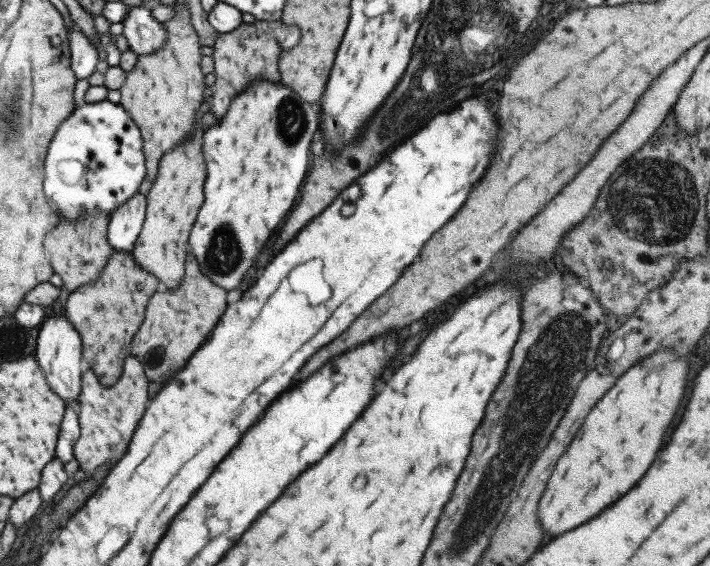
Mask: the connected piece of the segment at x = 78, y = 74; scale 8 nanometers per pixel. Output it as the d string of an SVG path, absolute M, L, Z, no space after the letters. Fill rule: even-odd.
M71 25L66 28L66 40L69 49L70 69L76 80L91 76L97 64L97 50L87 39L79 27Z

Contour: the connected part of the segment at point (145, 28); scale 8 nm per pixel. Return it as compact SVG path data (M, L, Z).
M133 6L125 13L121 20L122 34L126 38L128 48L136 55L148 55L154 50L157 50L163 43L166 37L166 30L162 22L157 22L151 17L151 13L142 7Z

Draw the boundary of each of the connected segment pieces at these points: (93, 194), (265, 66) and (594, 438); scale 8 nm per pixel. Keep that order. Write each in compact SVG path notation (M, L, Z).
M105 99L75 106L71 114L56 128L44 158L42 189L59 218L75 220L91 211L103 211L109 216L118 204L139 192L145 175L142 141L137 125L121 105Z
M255 20L251 23L241 23L231 32L219 33L211 45L213 52L213 74L215 82L210 96L210 112L219 120L227 110L230 100L248 86L252 80L280 82L277 68L279 53L292 48L300 39L300 30L294 24L289 26L277 20Z
M669 348L642 358L616 379L587 413L572 441L556 460L545 490L537 501L536 517L547 536L559 536L567 530L577 528L635 486L635 482L643 476L643 472L659 452L663 444L661 436L665 436L665 432L673 424L681 400L685 398L687 384L687 362L681 360L677 353L669 351Z

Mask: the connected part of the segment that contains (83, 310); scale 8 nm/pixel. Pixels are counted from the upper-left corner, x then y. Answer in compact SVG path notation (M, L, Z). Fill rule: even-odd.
M112 251L105 266L100 270L100 275L93 282L78 286L68 294L65 302L65 318L80 336L85 368L90 369L104 387L111 386L120 377L124 358L129 356L132 336L142 323L147 301L161 287L161 282L156 276L138 267L131 252Z

